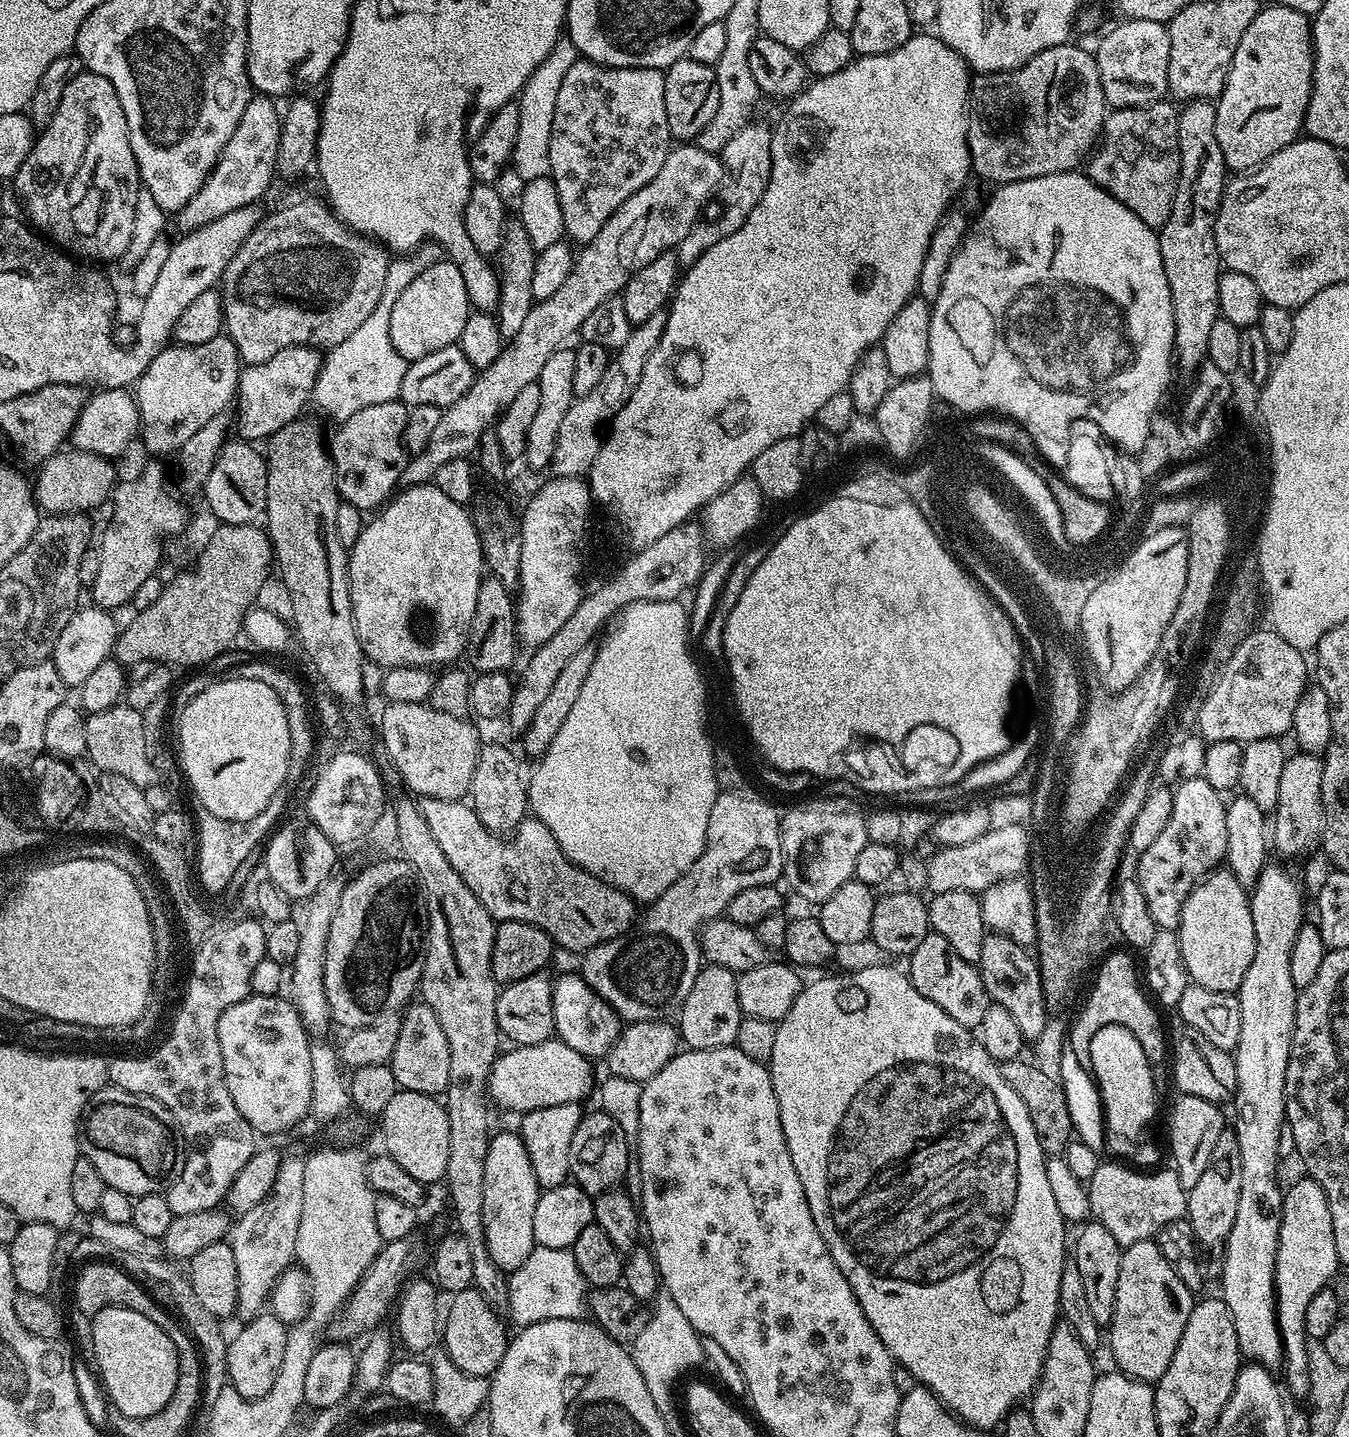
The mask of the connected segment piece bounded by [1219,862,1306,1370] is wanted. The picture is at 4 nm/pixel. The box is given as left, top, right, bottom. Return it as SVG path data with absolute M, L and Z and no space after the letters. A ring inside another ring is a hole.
M1269 862L1264 865L1264 869L1260 872L1260 877L1258 878L1258 882L1256 883L1255 888L1251 889L1250 892L1250 903L1252 905L1252 917L1254 918L1254 942L1256 943L1256 949L1254 950L1254 962L1250 962L1250 970L1246 970L1246 978L1241 982L1238 995L1240 998L1240 1005L1242 1006L1242 1034L1238 1038L1238 1046L1236 1047L1236 1051L1234 1053L1234 1059L1236 1061L1236 1094L1234 1097L1234 1105L1236 1104L1236 1125L1234 1125L1234 1131L1236 1137L1238 1138L1238 1150L1242 1154L1242 1191L1238 1193L1238 1215L1234 1218L1234 1230L1230 1230L1230 1238L1228 1239L1227 1246L1224 1247L1224 1270L1222 1275L1219 1277L1220 1284L1224 1287L1224 1292L1222 1292L1222 1298L1226 1302L1226 1306L1230 1310L1230 1314L1232 1315L1232 1321L1234 1322L1234 1331L1238 1334L1238 1342L1240 1343L1240 1351L1243 1353L1245 1357L1249 1361L1255 1362L1269 1370L1276 1370L1281 1367L1282 1361L1284 1359L1284 1351L1282 1350L1282 1344L1280 1342L1280 1331L1278 1330L1278 1322L1276 1321L1276 1277L1278 1275L1278 1264L1276 1268L1276 1255L1281 1255L1282 1252L1282 1228L1280 1232L1280 1223L1285 1223L1286 1218L1282 1214L1282 1206L1286 1202L1285 1193L1282 1191L1282 1184L1280 1188L1280 1184L1276 1181L1276 1163L1282 1160L1280 1155L1280 1134L1285 1131L1286 1121L1284 1119L1284 1087L1286 1086L1286 1066L1290 1062L1290 1046L1292 1045L1292 1039L1294 1038L1294 1018L1296 1017L1296 998L1298 995L1298 989L1294 986L1294 982L1290 982L1290 950L1294 950L1294 938L1298 938L1298 930L1300 927L1306 923L1306 916L1304 916L1304 896L1300 893L1300 886L1302 890L1302 884L1299 884L1298 881L1295 880L1294 877L1291 876L1290 873L1287 872L1284 868L1279 868L1275 862Z

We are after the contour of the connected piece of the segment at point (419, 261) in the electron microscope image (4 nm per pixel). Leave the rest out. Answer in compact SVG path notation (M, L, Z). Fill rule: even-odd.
M425 242L407 258L393 259L386 270L386 286L382 286L382 298L378 298L378 306L374 306L366 322L362 322L362 326L358 326L358 330L354 330L346 342L323 357L310 400L326 415L333 416L333 421L345 420L366 406L378 406L378 402L390 402L399 397L409 361L404 360L398 350L394 350L394 342L390 338L390 314L402 290L406 290L406 286L410 286L410 282L414 282L422 270L445 259L445 256L446 250L440 244Z

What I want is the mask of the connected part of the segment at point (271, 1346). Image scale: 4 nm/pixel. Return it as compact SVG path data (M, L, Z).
M268 1310L251 1317L245 1324L248 1324L245 1328L237 1330L236 1337L228 1340L228 1383L244 1400L257 1400L270 1394L270 1386L274 1386L274 1378L278 1378L278 1370L282 1370L289 1325L283 1324Z

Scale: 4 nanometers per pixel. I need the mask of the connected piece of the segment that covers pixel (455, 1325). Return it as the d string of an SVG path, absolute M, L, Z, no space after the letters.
M475 1286L455 1293L447 1301L446 1311L442 1316L442 1348L453 1360L454 1366L466 1376L491 1377L498 1362L508 1349L510 1332L500 1322L497 1309L486 1302L483 1294Z

